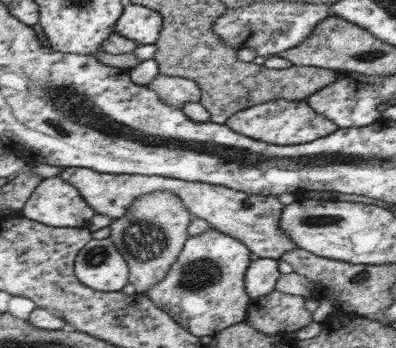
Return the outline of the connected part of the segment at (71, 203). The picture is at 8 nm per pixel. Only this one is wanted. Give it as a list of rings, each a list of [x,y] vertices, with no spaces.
[[[49,177],[22,208],[22,216],[56,228],[89,228],[97,212],[83,194],[62,177]]]

